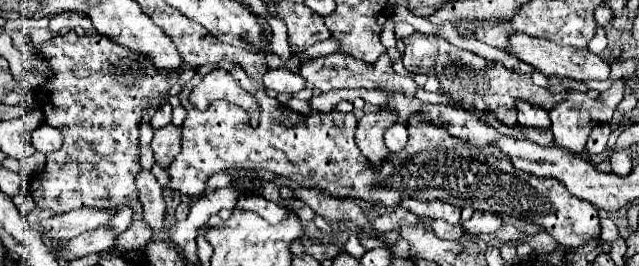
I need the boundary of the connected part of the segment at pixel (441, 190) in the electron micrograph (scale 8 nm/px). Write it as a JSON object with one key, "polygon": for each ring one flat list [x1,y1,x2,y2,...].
{"polygon":[[223,62,217,66,232,74,243,90,259,100,261,124,257,128,249,126,249,114,227,100,213,100,205,112,197,110,189,102,189,94,210,71,209,67,200,67,179,94,187,110,187,120,183,124,183,150,167,170,171,174,169,188,179,190,181,194,199,196,207,188,207,178,221,170,265,168,301,186,317,186,335,198,363,198,381,206,397,206,405,198,441,200,461,208,471,206,473,210,499,212,501,216,541,226,565,248,581,248,593,238,599,240,599,212,593,204,575,198,557,180,529,176,527,172,513,168,513,164,497,148,473,148,471,144,453,140,445,128,413,118,407,126,409,142,403,152,391,154,381,170,375,172,355,144,357,118,353,112,299,114,263,94,265,87,253,84,239,64]]}

